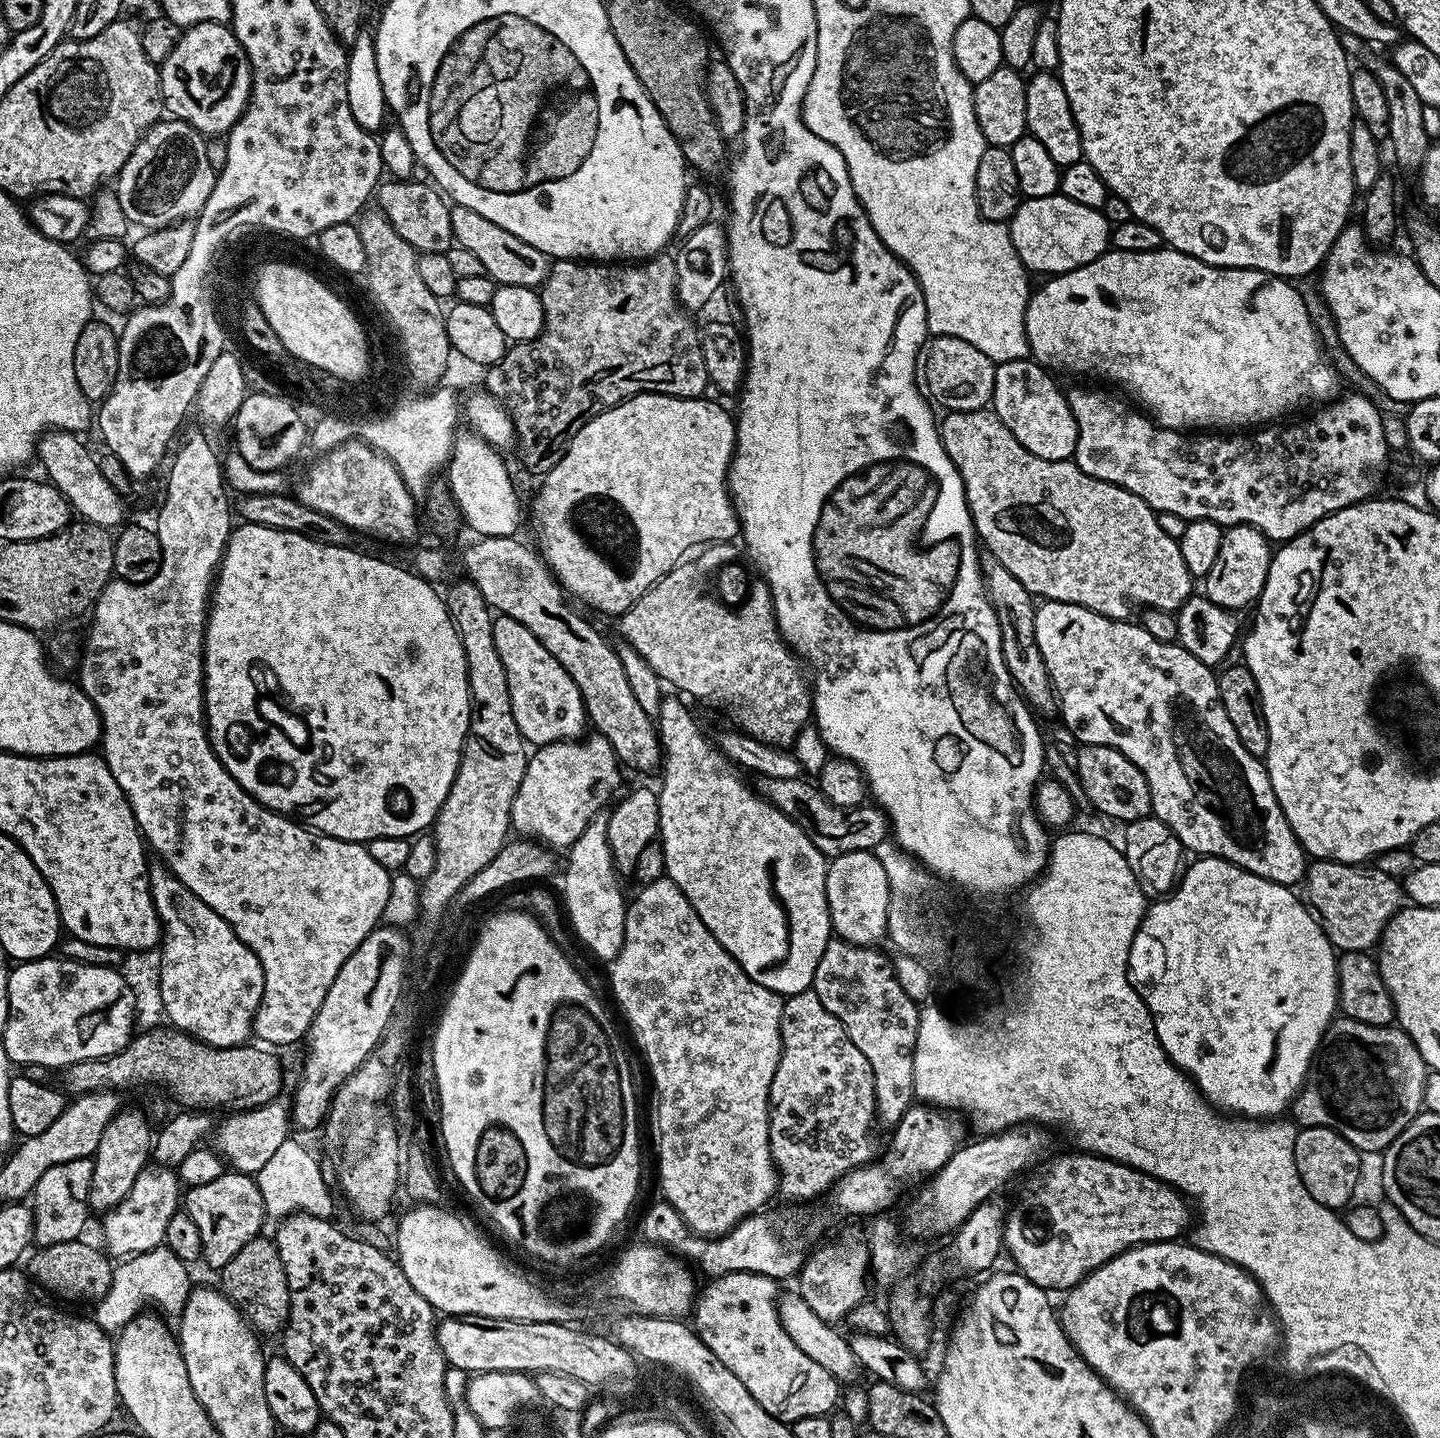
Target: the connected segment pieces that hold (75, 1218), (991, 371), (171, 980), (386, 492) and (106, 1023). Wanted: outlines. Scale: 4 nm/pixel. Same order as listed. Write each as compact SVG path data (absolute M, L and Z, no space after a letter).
M71 1160L58 1166L50 1166L34 1186L31 1199L34 1203L34 1240L40 1248L54 1246L55 1243L79 1240L85 1234L84 1223L90 1217L88 1191L92 1181L92 1162Z
M937 336L927 345L926 356L927 352L928 361L925 364L923 361L922 364L922 380L926 385L927 395L937 405L940 403L948 412L979 412L989 407L994 390L996 364L986 358L982 350L970 346L970 342L962 338Z
M159 858L148 860L148 889L162 929L162 943L158 951L164 1016L172 1019L173 1029L188 1033L216 1048L247 1045L254 1032L256 1008L264 998L264 975L258 958L234 934L232 925L210 910L210 906L206 906L206 902L202 902L194 890L187 888Z
M357 438L347 440L336 448L329 448L308 468L308 473L300 480L300 485L294 491L295 499L301 501L310 510L318 510L318 514L330 517L341 524L346 530L352 528L356 532L365 532L376 540L385 540L388 544L408 544L416 536L416 504L417 497L406 486L402 474L395 464L383 452L364 443Z
M49 954L41 960L26 960L17 963L8 973L8 1022L2 1029L2 1043L6 1046L6 1054L13 1065L33 1064L36 1068L65 1069L69 1064L80 1063L83 1060L106 1060L112 1055L122 1052L124 1047L134 1036L134 1017L136 1015L136 999L132 988L126 982L123 971L103 964L86 964L78 960L61 958L59 955Z

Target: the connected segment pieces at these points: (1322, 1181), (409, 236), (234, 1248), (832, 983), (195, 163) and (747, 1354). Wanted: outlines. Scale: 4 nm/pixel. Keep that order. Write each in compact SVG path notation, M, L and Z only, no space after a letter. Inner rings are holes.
M1314 1126L1300 1128L1296 1133L1294 1162L1298 1166L1302 1186L1306 1186L1306 1190L1310 1190L1310 1198L1314 1198L1314 1202L1322 1202L1322 1206L1340 1210L1349 1203L1347 1200L1355 1194L1356 1183L1360 1180L1360 1160L1362 1153L1333 1128Z
M388 178L377 187L374 204L377 209L410 242L417 253L447 252L453 247L452 227L450 226L449 205L445 197L435 187L427 188L424 184L412 184L395 178ZM377 204L377 205L376 205Z
M235 1170L225 1171L214 1182L187 1189L186 1211L198 1226L203 1263L216 1270L223 1270L230 1258L259 1233L265 1219L263 1198L255 1179Z
M839 938L829 940L818 962L811 991L816 992L818 998L822 998L822 1006L844 1024L850 1042L854 1042L866 1062L870 1062L876 1120L895 1126L914 1104L908 1087L914 1086L914 1050L922 1012L917 1001L899 984L889 957L878 951L875 947L860 947Z
M161 118L144 131L114 180L114 191L129 225L141 224L144 230L162 228L202 211L218 175L210 168L206 146L204 133L179 118Z
M734 1272L709 1279L707 1283L708 1289L705 1292L703 1289L694 1304L694 1331L714 1354L714 1358L722 1362L722 1366L726 1366L726 1370L730 1370L730 1374L734 1374L734 1378L746 1386L746 1390L750 1390L754 1402L758 1402L766 1414L785 1422L810 1416L828 1416L838 1404L838 1381L825 1368L818 1366L810 1354L802 1354L802 1350L794 1346L794 1338L786 1334L780 1315L776 1313L774 1296L772 1300L774 1280L758 1273Z

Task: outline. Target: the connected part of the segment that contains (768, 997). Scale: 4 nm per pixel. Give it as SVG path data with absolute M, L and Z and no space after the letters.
M661 878L643 885L639 889L641 892L636 897L631 897L630 903L627 905L624 913L624 945L622 950L616 955L616 959L611 961L612 968L612 992L616 995L616 1000L620 1003L620 1008L624 1011L624 1016L628 1019L628 1024L632 1027L632 1036L636 1039L638 1047L644 1051L644 1060L648 1063L648 1072L652 1075L652 1084L656 1087L656 1128L660 1131L660 1188L664 1191L663 1199L668 1201L676 1208L681 1218L685 1220L688 1227L693 1232L705 1237L719 1237L730 1231L740 1220L755 1213L757 1210L763 1209L764 1203L771 1198L775 1192L778 1192L778 1180L776 1184L777 1165L772 1159L772 1143L770 1142L770 1126L768 1125L768 1117L770 1115L770 1101L772 1098L772 1083L774 1082L774 1074L778 1070L778 1062L780 1061L780 1052L784 1049L784 1038L780 1035L780 1024L784 1021L784 1000L777 992L770 991L766 986L762 986L758 982L754 982L742 970L742 966L735 958L725 950L719 942L714 938L714 934L710 934L710 930L706 930L706 926L702 922L702 918L698 918L698 914L694 910L694 906L690 906L690 902L686 898L686 894L682 894L682 890L678 890L678 886L673 880Z

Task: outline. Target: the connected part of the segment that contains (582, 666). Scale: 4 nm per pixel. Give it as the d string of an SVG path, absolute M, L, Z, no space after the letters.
M511 536L477 539L477 544L470 545L464 552L467 579L476 584L489 608L526 626L526 630L530 630L530 634L554 654L580 691L587 719L596 727L593 729L610 742L618 760L627 762L636 756L636 720L643 710L631 693L622 662L613 645L604 641L564 601L566 596L559 583L550 572L548 577L547 570L536 561L535 554L523 548L517 540Z

